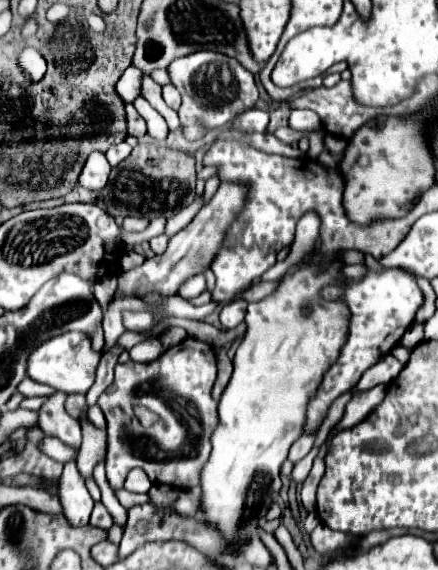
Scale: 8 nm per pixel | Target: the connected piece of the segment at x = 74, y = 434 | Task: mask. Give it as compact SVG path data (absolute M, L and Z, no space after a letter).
M55 392L55 396L51 396L41 406L39 410L39 428L53 438L59 438L61 442L79 448L81 446L81 424L79 420L75 420L73 416L69 416L63 408L67 394L63 392Z

